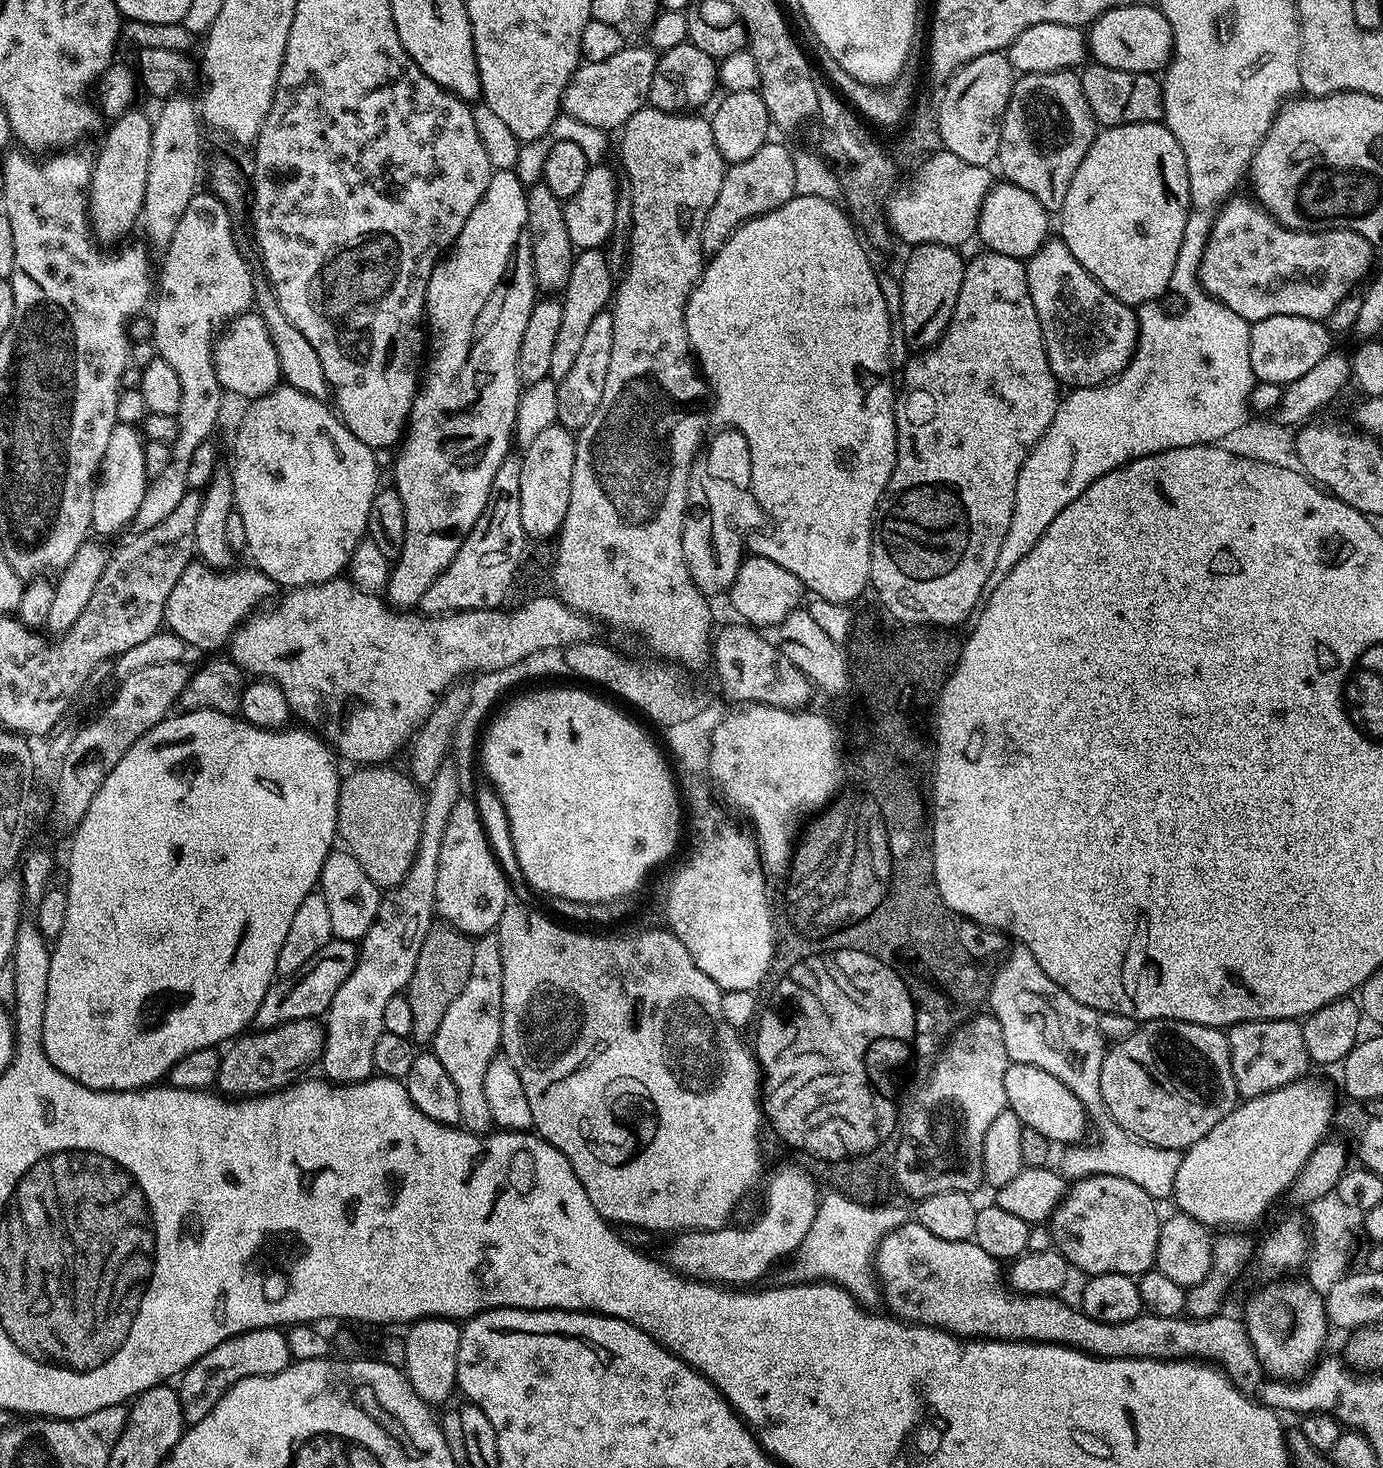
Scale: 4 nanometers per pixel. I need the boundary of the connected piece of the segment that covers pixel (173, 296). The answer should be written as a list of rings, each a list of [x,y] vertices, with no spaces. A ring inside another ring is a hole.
[[[200,190],[190,198],[189,205],[183,211],[174,229],[173,237],[167,248],[163,249],[164,265],[158,268],[158,295],[150,315],[150,343],[156,347],[155,355],[170,364],[171,369],[178,374],[181,382],[181,406],[175,418],[180,424],[180,430],[175,441],[170,445],[172,461],[162,474],[151,477],[146,494],[142,498],[142,506],[134,521],[137,533],[150,530],[163,519],[169,517],[178,507],[178,502],[189,492],[186,482],[186,466],[190,458],[194,458],[194,450],[202,446],[202,442],[212,440],[212,431],[220,420],[220,407],[224,404],[226,393],[220,387],[216,364],[212,360],[214,345],[218,337],[233,321],[239,319],[244,312],[253,307],[256,298],[257,281],[252,280],[252,268],[244,261],[240,248],[236,245],[236,236],[232,233],[232,216],[227,204],[213,196],[211,191]]]

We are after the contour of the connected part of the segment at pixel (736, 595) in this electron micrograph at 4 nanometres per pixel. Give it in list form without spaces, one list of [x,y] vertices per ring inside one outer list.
[[[749,555],[740,561],[740,569],[734,578],[731,588],[726,593],[726,599],[732,603],[732,608],[737,612],[743,623],[757,629],[775,629],[794,609],[801,607],[800,600],[806,596],[804,583],[790,570],[782,570],[778,562],[770,562],[770,558]]]

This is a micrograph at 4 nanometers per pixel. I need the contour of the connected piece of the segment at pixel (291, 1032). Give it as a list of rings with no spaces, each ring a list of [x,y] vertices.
[[[319,1019],[295,1020],[273,1028],[248,1030],[223,1049],[215,1087],[228,1098],[267,1096],[269,1092],[287,1088],[323,1055],[324,1024]]]

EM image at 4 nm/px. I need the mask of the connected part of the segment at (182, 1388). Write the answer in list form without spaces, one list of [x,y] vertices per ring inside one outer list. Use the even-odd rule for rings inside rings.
[[[255,1328],[222,1341],[214,1346],[214,1350],[184,1369],[179,1377],[178,1391],[185,1425],[202,1422],[202,1418],[206,1418],[206,1414],[218,1406],[218,1398],[222,1398],[222,1394],[226,1394],[226,1390],[230,1390],[230,1386],[242,1378],[278,1374],[278,1370],[286,1370],[286,1366],[293,1363],[293,1360],[286,1335],[280,1328]]]

